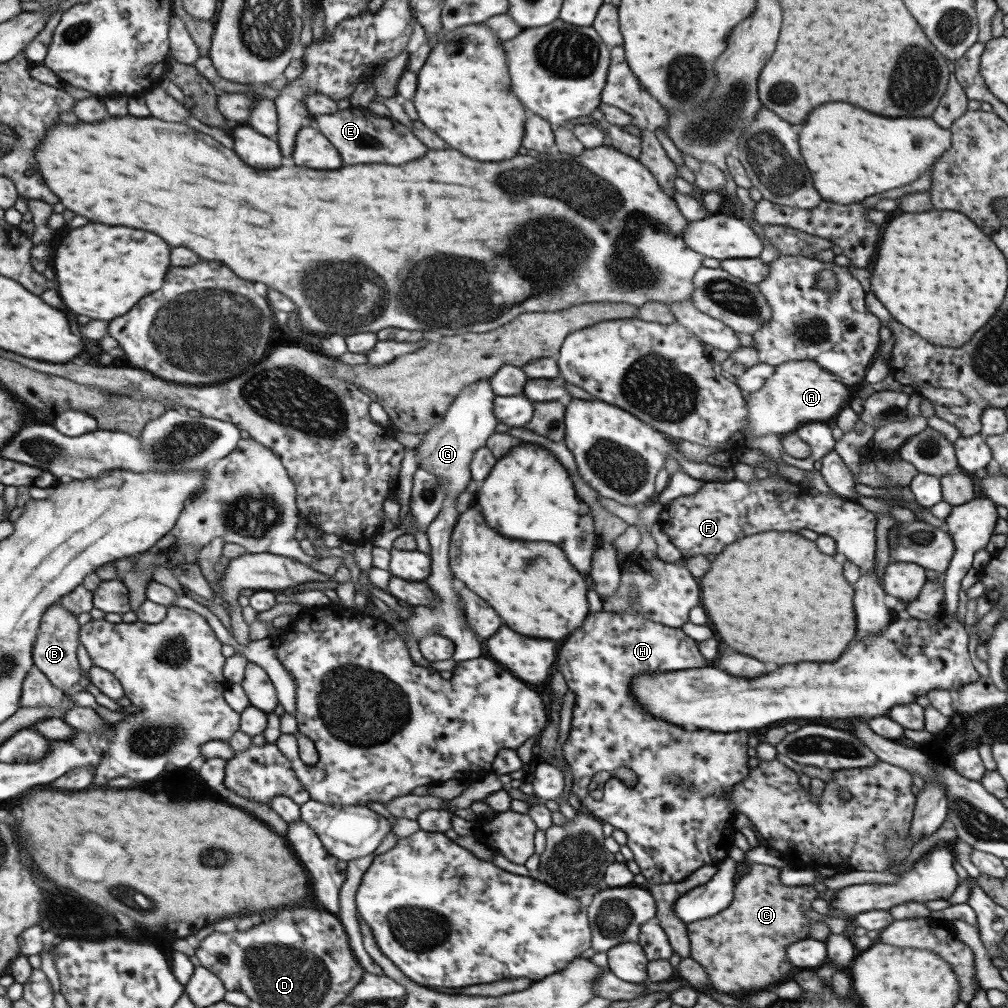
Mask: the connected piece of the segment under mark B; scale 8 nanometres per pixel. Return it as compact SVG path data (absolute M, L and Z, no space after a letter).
M59 601L49 605L41 615L39 626L32 644L31 656L33 667L45 675L45 678L64 693L71 691L71 686L81 678L78 666L77 648L78 628L76 616L63 608Z

